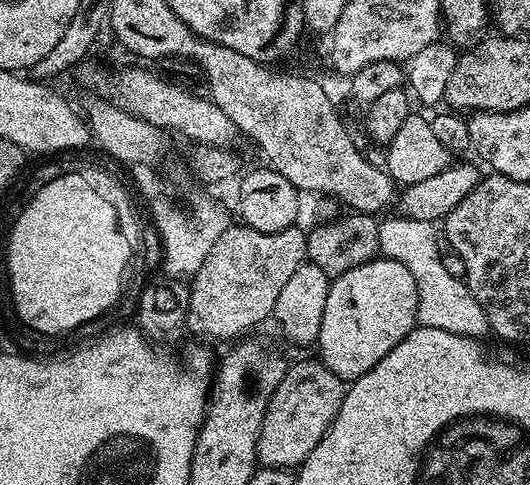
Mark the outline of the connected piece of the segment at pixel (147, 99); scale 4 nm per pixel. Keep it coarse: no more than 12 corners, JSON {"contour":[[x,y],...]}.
{"contour":[[151,68],[74,76],[155,129],[231,146],[236,124],[207,96]]}

